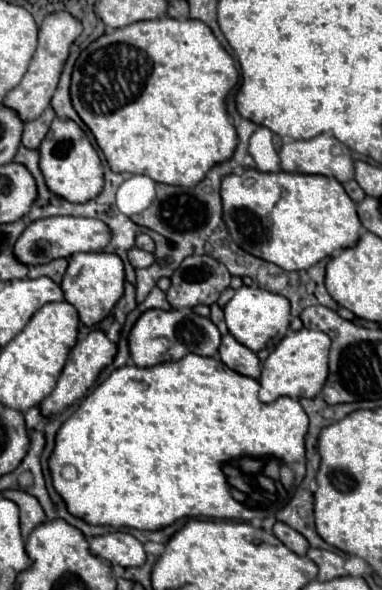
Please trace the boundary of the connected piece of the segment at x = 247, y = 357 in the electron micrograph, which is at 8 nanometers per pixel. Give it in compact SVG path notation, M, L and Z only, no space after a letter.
M226 334L222 338L220 358L228 368L232 368L238 374L244 374L244 376L250 376L250 378L260 376L258 356L250 348L246 348L244 344L240 344L232 334Z

